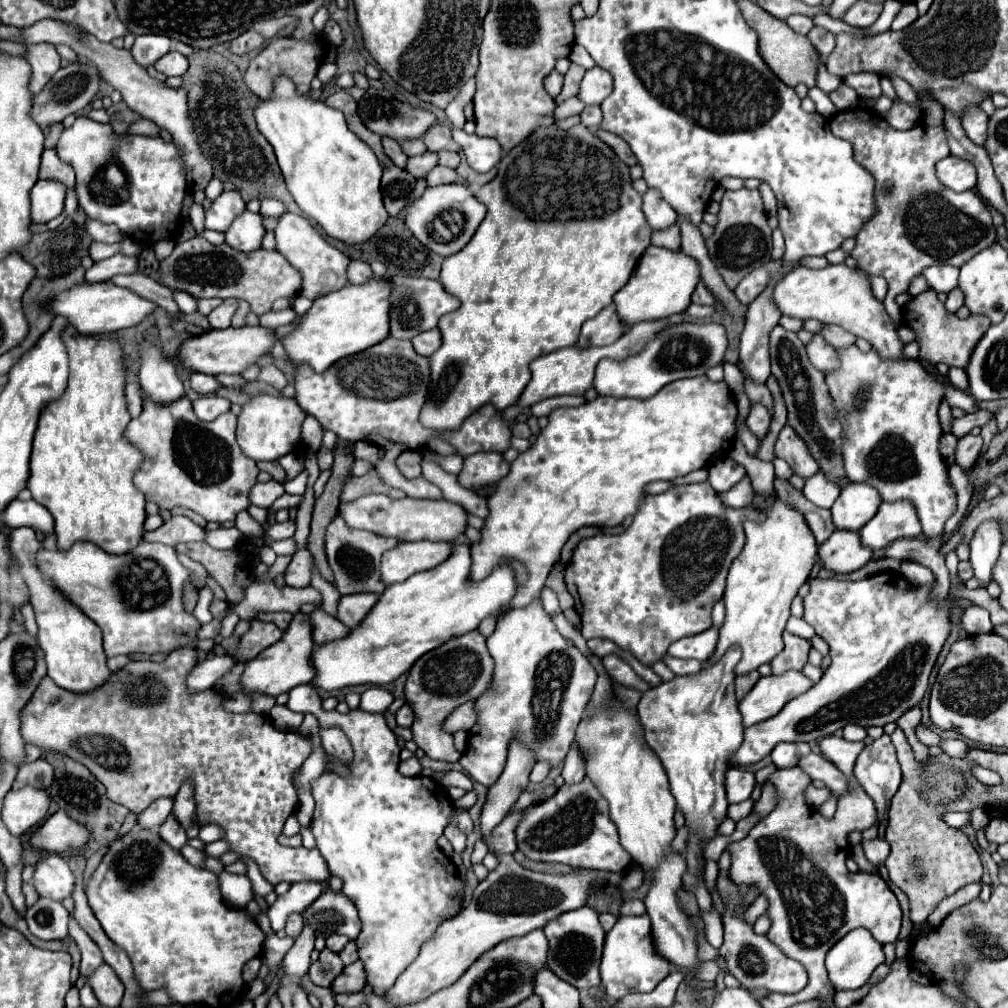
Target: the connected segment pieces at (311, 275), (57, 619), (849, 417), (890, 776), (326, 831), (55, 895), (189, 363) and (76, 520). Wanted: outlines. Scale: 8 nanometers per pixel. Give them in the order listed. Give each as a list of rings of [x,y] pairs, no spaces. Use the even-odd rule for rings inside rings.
[[[285,212],[283,216],[279,216],[279,224],[275,228],[275,242],[277,242],[277,250],[303,276],[301,296],[305,296],[309,300],[317,300],[319,296],[335,292],[335,290],[339,290],[339,288],[343,288],[347,284],[349,258],[341,250],[337,250],[331,244],[327,244],[323,240],[323,236],[303,216],[291,214],[291,212]]]
[[[15,528],[11,532],[11,552],[17,558],[19,570],[29,588],[29,602],[35,610],[35,620],[39,626],[37,644],[45,652],[47,676],[57,686],[61,686],[69,692],[77,692],[77,694],[91,692],[91,690],[99,688],[111,676],[111,670],[107,668],[107,656],[105,656],[103,644],[101,644],[101,630],[73,602],[69,602],[53,586],[51,580],[41,576],[41,572],[35,564],[35,556],[37,556],[39,548],[41,548],[41,542],[37,540],[37,534],[31,528]]]
[[[857,346],[839,350],[839,358],[841,368],[825,376],[825,382],[829,386],[833,406],[841,408],[839,420],[843,424],[843,456],[847,478],[851,482],[869,482],[879,490],[885,502],[907,498],[915,504],[927,540],[898,539],[887,547],[885,557],[911,560],[929,568],[935,574],[937,582],[941,582],[935,586],[935,598],[941,600],[949,594],[949,570],[945,564],[945,556],[941,556],[939,548],[943,548],[945,542],[943,526],[947,518],[953,516],[953,512],[957,510],[955,492],[947,484],[947,468],[939,454],[939,438],[943,430],[937,418],[937,408],[943,400],[943,382],[929,374],[919,360],[881,360],[875,350],[861,352]]]
[[[887,734],[861,750],[855,762],[855,778],[875,802],[879,822],[887,826],[887,804],[901,784],[901,768]]]
[[[311,684],[295,686],[289,692],[287,708],[311,712],[321,728],[339,727],[355,749],[347,776],[323,772],[311,782],[311,794],[315,798],[311,832],[321,856],[327,862],[329,874],[343,880],[341,892],[357,906],[359,918],[363,922],[361,934],[355,940],[359,958],[367,972],[367,984],[371,986],[373,994],[383,996],[383,992],[395,984],[397,976],[417,958],[421,944],[435,936],[435,930],[441,926],[441,922],[461,912],[461,890],[465,888],[465,882],[457,876],[455,864],[439,850],[437,840],[443,836],[443,830],[451,822],[451,816],[455,816],[455,824],[459,824],[459,830],[466,835],[473,832],[474,824],[465,810],[455,812],[451,798],[447,798],[443,786],[433,778],[407,778],[399,774],[397,738],[389,730],[383,713],[363,712],[360,708],[350,710],[347,714],[336,713],[336,710],[325,711],[321,708],[317,690],[311,688]]]
[[[49,854],[47,858],[35,864],[33,886],[43,898],[63,900],[71,896],[75,886],[75,876],[69,864],[59,854]]]
[[[243,326],[243,328],[225,328],[225,330],[209,330],[201,336],[191,336],[179,348],[179,358],[189,372],[203,374],[243,374],[249,366],[253,366],[261,356],[271,354],[277,338],[271,328],[263,326]]]
[[[65,336],[65,346],[69,352],[69,384],[61,400],[45,406],[39,418],[39,426],[33,438],[33,454],[29,464],[27,488],[33,500],[43,504],[55,518],[57,548],[67,550],[79,540],[89,540],[103,548],[107,554],[119,556],[131,552],[135,544],[141,542],[145,530],[145,498],[133,486],[133,474],[143,462],[143,452],[125,440],[125,428],[131,416],[125,406],[125,364],[121,346],[115,340],[97,340],[89,336]]]

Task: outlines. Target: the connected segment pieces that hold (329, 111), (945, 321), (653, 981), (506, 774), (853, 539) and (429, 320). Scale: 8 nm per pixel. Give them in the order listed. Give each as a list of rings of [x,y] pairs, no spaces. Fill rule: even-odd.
[[[277,76],[271,98],[255,106],[255,120],[259,132],[275,148],[297,206],[317,220],[329,236],[347,244],[361,244],[383,228],[389,214],[379,188],[381,164],[371,148],[347,128],[343,112],[299,94],[289,78]]]
[[[933,290],[921,292],[903,308],[903,324],[911,326],[917,332],[917,340],[921,344],[919,360],[929,364],[945,362],[947,366],[959,366],[959,368],[967,366],[967,360],[971,358],[975,344],[983,338],[983,332],[987,332],[987,328],[991,326],[991,322],[985,316],[971,314],[969,318],[959,320],[955,314],[949,314]]]
[[[619,916],[617,924],[607,932],[603,960],[601,960],[601,984],[611,1000],[621,1000],[631,992],[651,992],[667,974],[671,972],[671,962],[663,960],[655,952],[651,938],[651,920],[643,916]]]
[[[513,742],[509,748],[507,764],[495,786],[489,786],[479,826],[483,840],[491,838],[491,832],[501,820],[509,814],[521,792],[529,784],[529,772],[535,766],[535,754],[529,748],[523,748],[523,744]]]
[[[835,530],[831,538],[819,546],[819,558],[827,570],[853,572],[865,566],[873,558],[873,552],[871,548],[863,548],[859,532]]]
[[[395,276],[395,290],[391,294],[391,336],[411,340],[413,336],[431,330],[437,326],[443,314],[449,314],[459,308],[459,300],[445,292],[439,280],[413,278],[413,276]]]

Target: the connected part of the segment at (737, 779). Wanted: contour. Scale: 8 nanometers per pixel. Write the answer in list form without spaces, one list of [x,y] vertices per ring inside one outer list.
[[[729,768],[727,770],[727,798],[729,804],[743,802],[751,796],[755,788],[755,774],[743,768]]]

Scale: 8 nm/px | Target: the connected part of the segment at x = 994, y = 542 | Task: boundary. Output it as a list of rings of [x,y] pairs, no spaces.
[[[985,520],[971,538],[971,564],[975,570],[975,578],[985,584],[991,582],[991,570],[995,560],[999,558],[999,548],[1003,544],[1001,524],[997,520]]]

